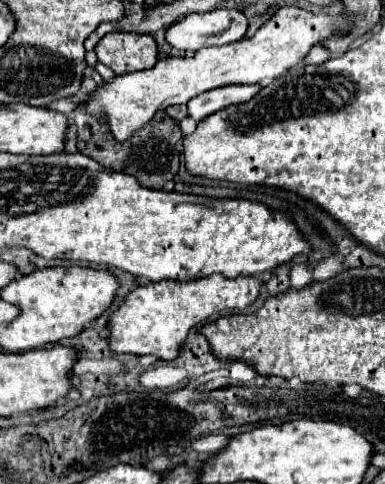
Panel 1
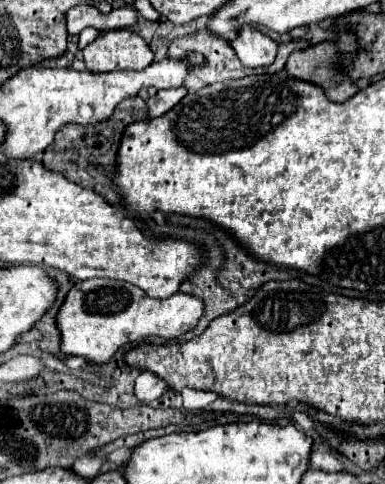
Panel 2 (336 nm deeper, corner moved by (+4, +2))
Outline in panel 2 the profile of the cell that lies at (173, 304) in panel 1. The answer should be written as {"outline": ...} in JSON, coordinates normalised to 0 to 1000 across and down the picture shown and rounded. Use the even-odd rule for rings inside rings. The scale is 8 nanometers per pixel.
{"outline":[[[221,576],[190,585],[143,655],[158,692],[158,729],[200,733],[231,750],[278,750],[335,705],[382,696],[455,700],[506,680],[527,651],[527,622],[455,605],[434,618],[392,618],[361,593],[288,576]]]}

